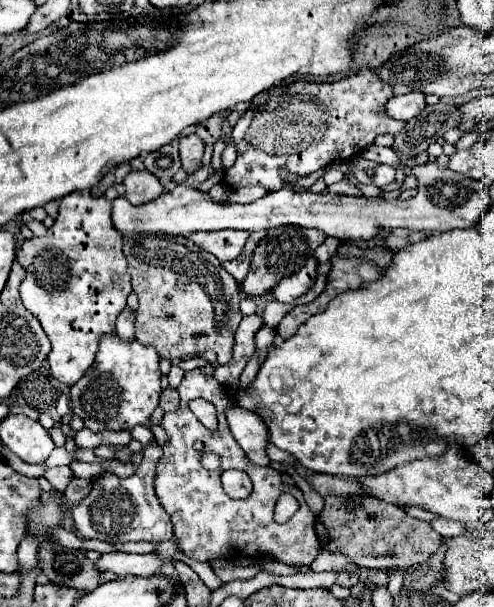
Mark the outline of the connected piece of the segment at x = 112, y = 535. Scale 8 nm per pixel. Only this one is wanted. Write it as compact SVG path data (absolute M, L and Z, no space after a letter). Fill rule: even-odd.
M153 440L149 446L145 446L145 456L135 474L129 478L115 478L113 472L107 472L105 476L97 478L93 482L91 492L77 504L71 504L63 496L63 508L71 512L75 520L75 528L83 538L95 538L95 540L105 540L111 544L125 544L133 540L171 540L173 536L173 526L159 504L155 490L153 490L153 480L155 480L155 466L159 458L163 456L163 448Z

